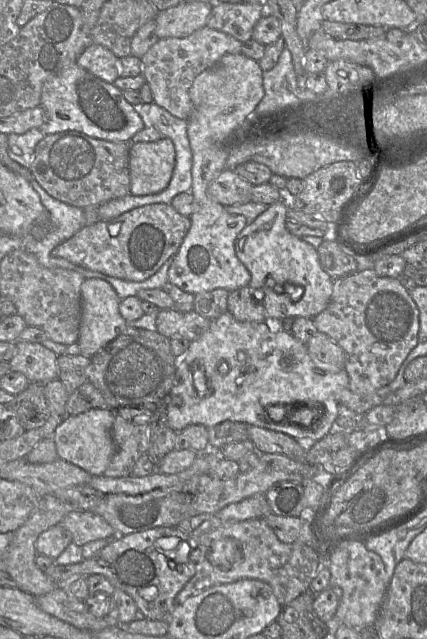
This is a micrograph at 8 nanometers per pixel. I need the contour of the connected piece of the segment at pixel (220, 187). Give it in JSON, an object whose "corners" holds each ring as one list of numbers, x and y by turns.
{"corners":[[225,169,208,187,208,194,223,206,241,205,252,201,253,185,234,170]]}

